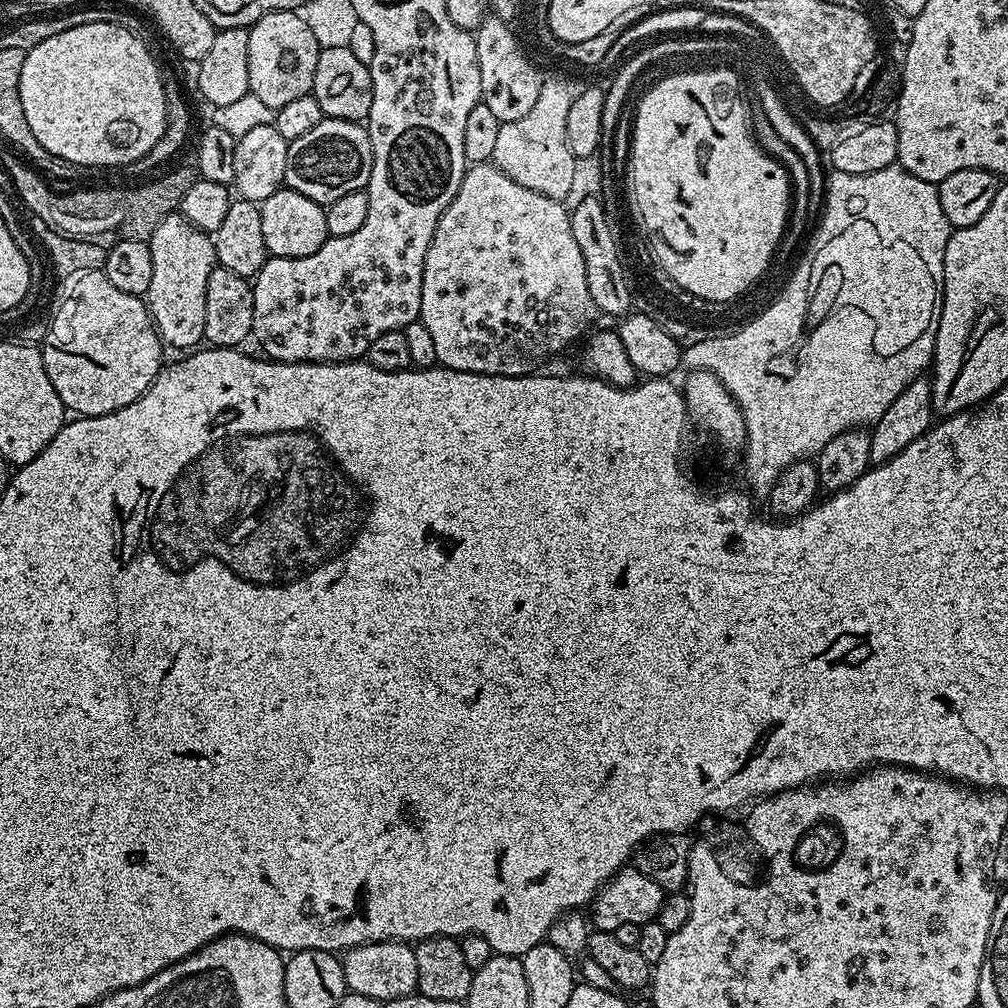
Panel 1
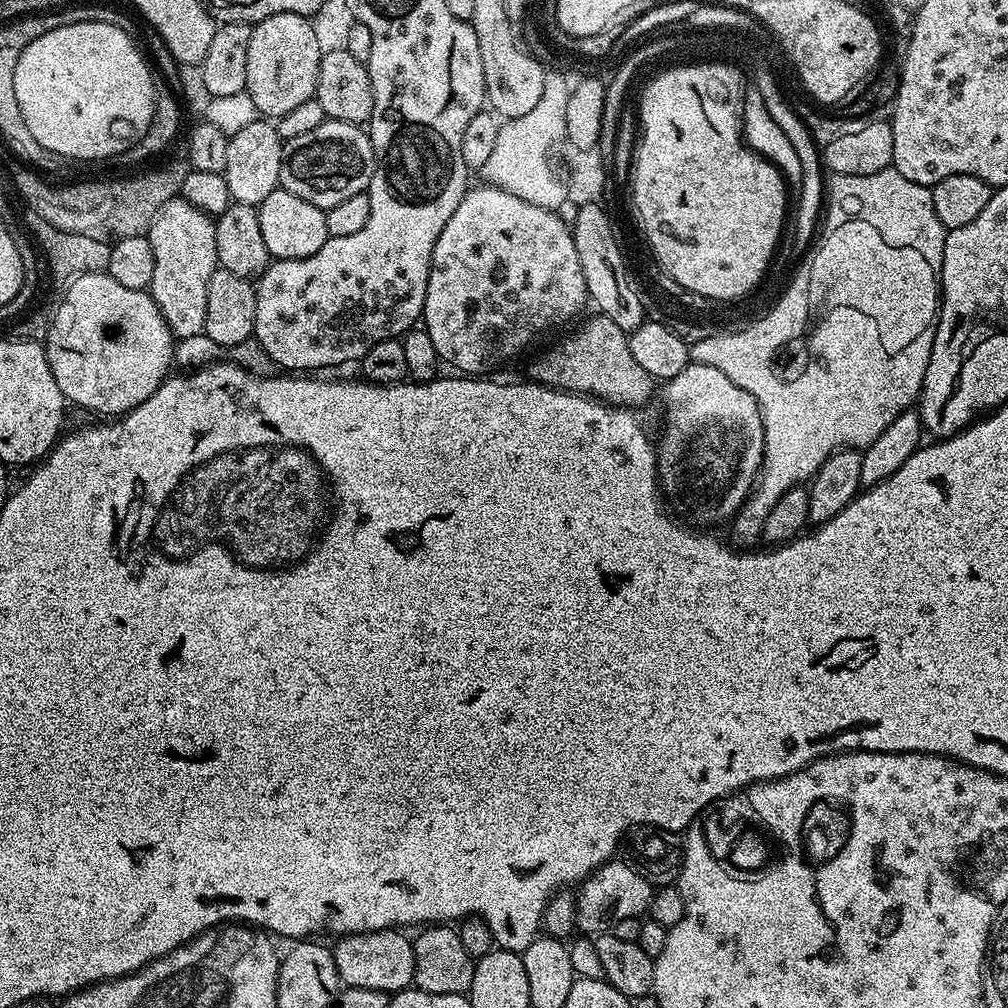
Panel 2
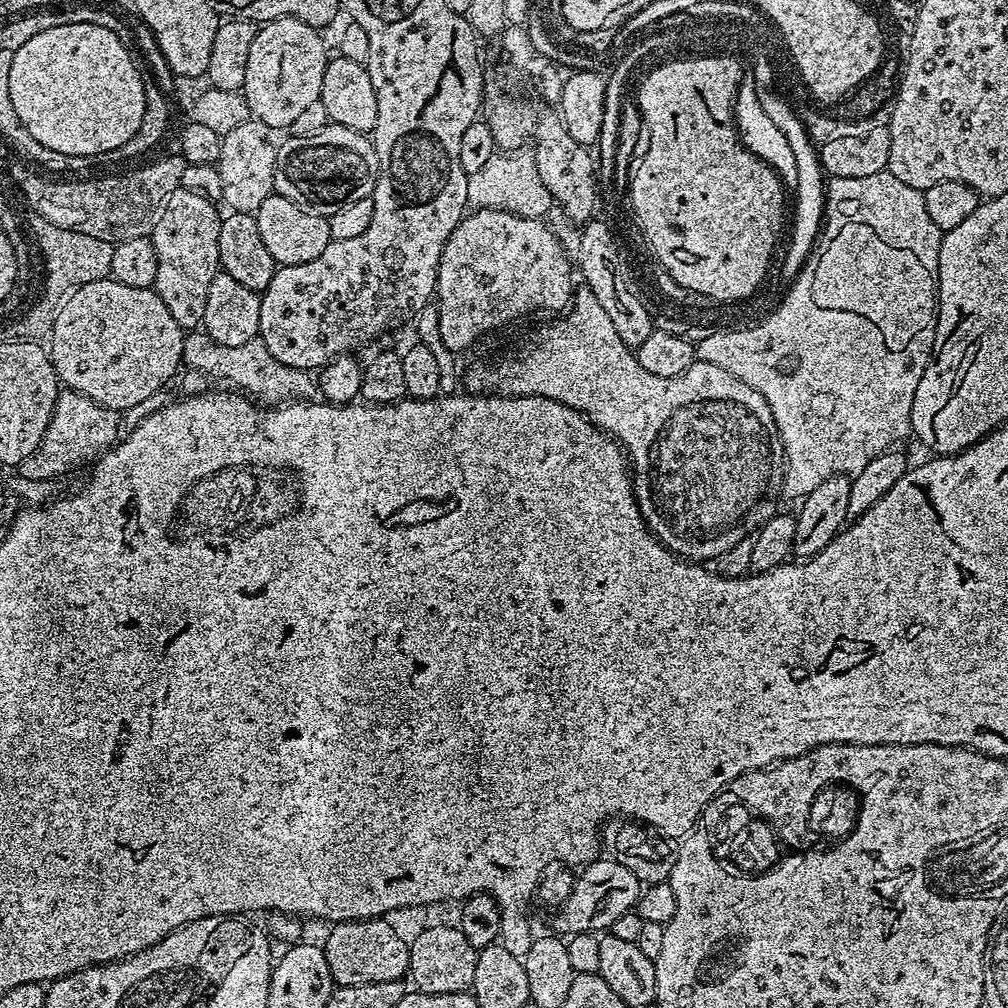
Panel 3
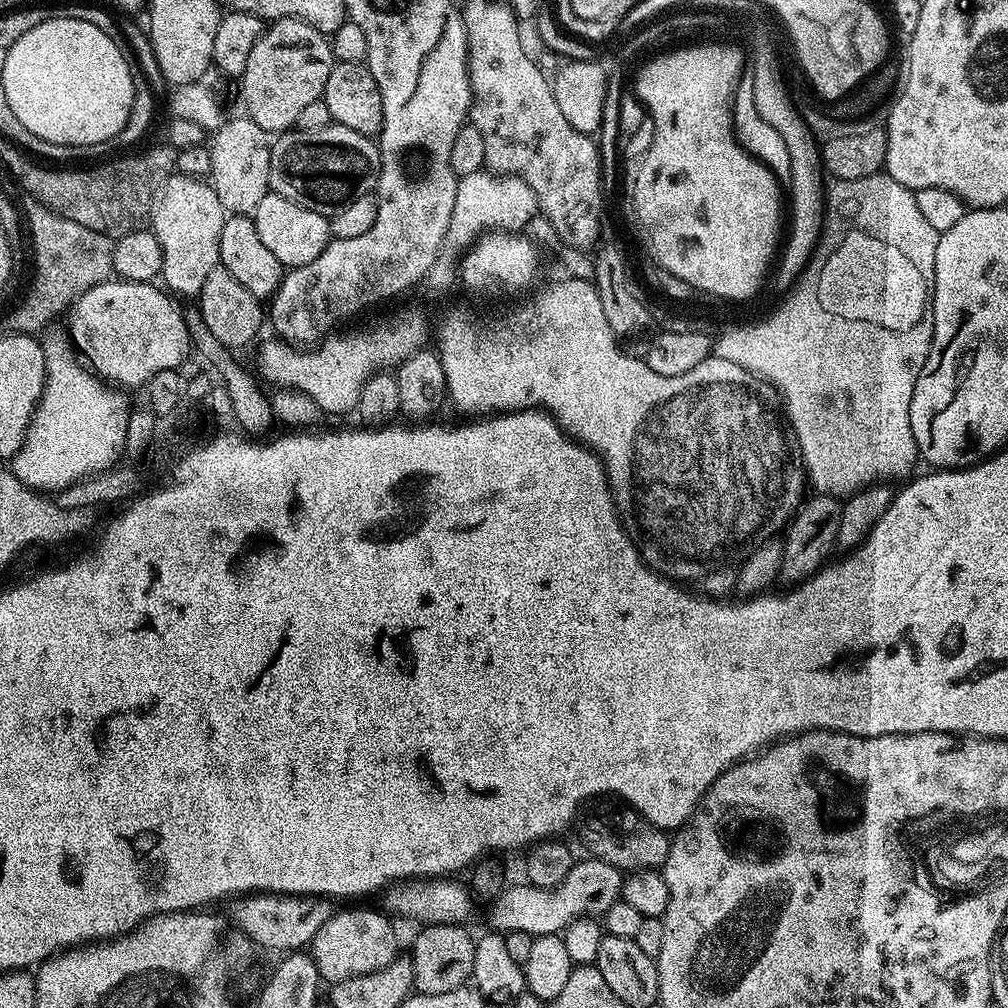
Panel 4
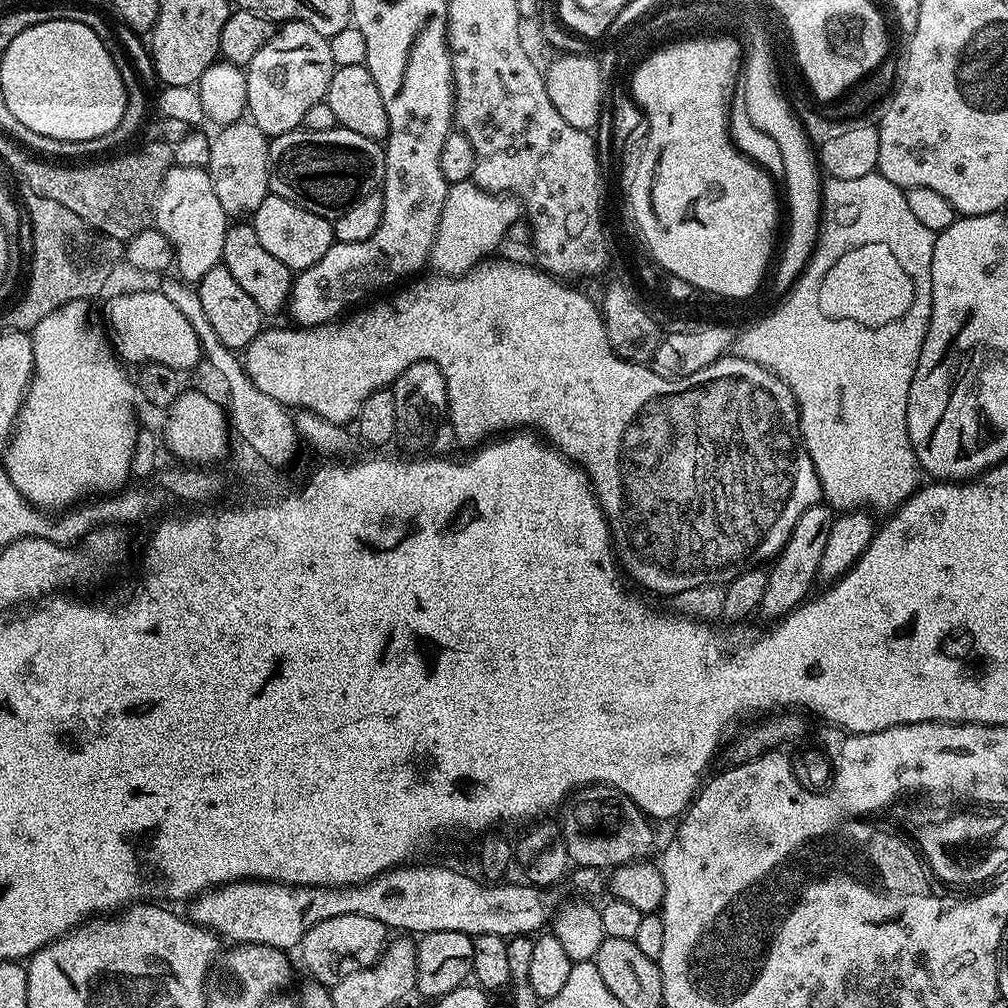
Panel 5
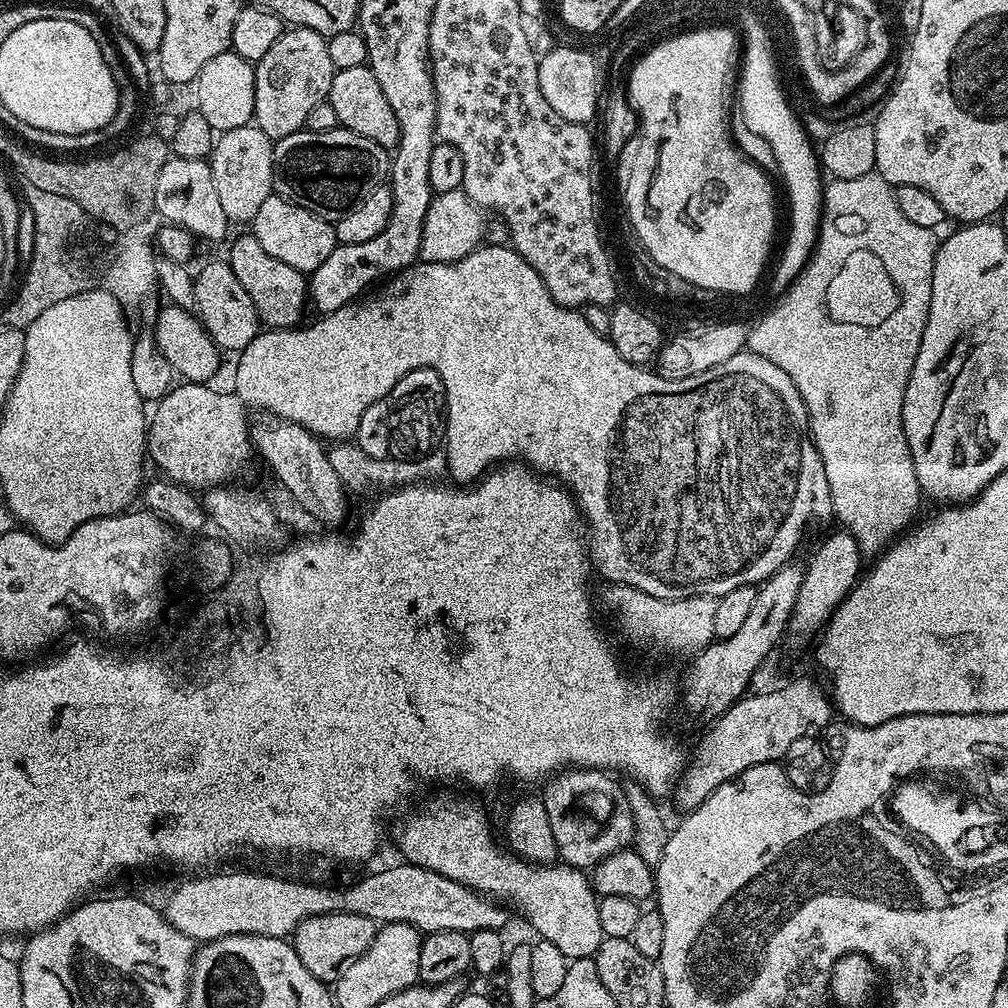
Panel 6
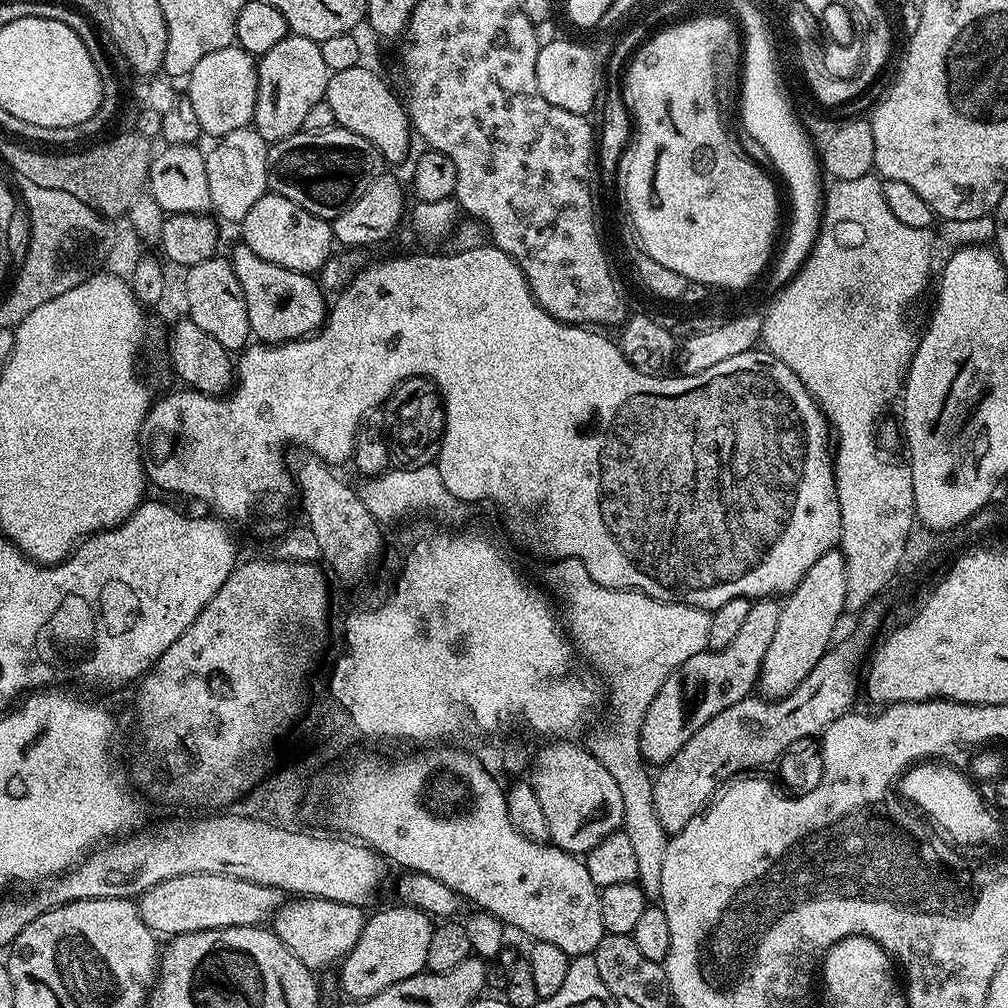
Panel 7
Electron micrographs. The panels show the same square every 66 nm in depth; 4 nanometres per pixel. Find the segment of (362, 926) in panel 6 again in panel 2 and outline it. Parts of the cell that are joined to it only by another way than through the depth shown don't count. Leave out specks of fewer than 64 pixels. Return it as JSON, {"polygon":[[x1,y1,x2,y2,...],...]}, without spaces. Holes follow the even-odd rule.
{"polygon":[[383,928,373,932,355,932,349,936,341,936,332,948,334,966,338,966,341,985,350,988,365,988,395,994,403,992,414,981,414,950,412,940,403,936,403,931,395,928]]}

